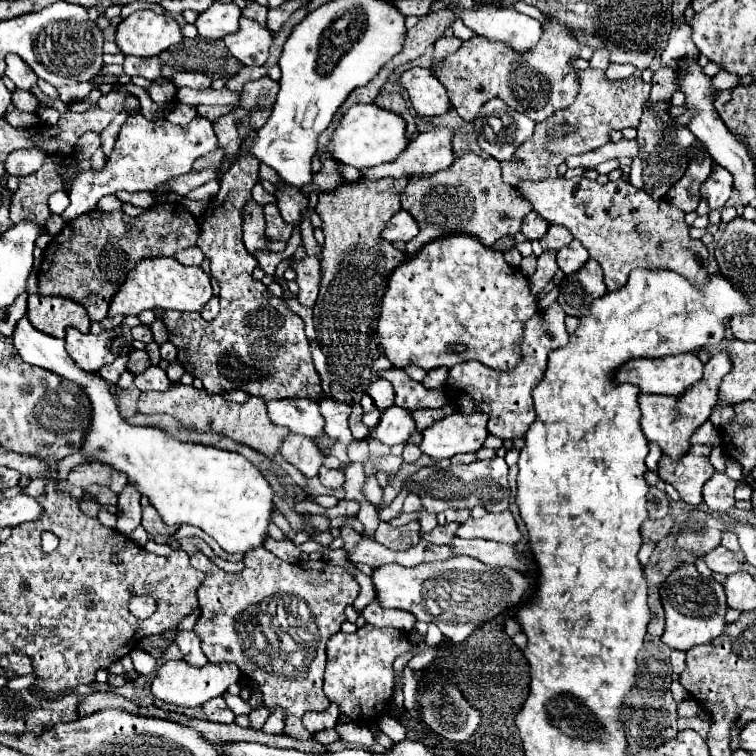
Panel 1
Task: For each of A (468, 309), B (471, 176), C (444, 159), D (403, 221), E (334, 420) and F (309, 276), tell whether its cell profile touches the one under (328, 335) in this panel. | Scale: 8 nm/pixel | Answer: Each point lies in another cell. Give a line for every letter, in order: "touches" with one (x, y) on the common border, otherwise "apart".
A: touches (379, 304)
B: touches (402, 192)
C: touches (384, 176)
D: touches (385, 227)
E: touches (349, 415)
F: touches (320, 281)

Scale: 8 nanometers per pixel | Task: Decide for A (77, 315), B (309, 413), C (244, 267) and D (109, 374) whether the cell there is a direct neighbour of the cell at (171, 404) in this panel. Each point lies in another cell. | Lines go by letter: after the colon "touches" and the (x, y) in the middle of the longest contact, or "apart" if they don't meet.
A: apart
B: touches (273, 422)
C: touches (259, 397)
D: apart

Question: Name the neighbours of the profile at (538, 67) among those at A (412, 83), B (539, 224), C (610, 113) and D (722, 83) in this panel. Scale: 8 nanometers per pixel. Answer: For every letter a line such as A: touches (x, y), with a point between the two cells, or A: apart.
A: touches (443, 86)
B: apart
C: touches (566, 106)
D: apart

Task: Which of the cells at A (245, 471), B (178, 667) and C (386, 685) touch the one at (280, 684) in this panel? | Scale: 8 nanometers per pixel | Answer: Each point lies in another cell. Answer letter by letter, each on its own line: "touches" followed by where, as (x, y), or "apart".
A: touches (252, 548)
B: touches (231, 662)
C: touches (323, 675)

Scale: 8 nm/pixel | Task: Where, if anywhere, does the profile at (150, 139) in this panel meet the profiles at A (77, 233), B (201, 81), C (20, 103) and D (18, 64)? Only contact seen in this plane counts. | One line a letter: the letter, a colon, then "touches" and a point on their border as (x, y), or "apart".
A: touches (81, 214)
B: apart
C: apart
D: apart

